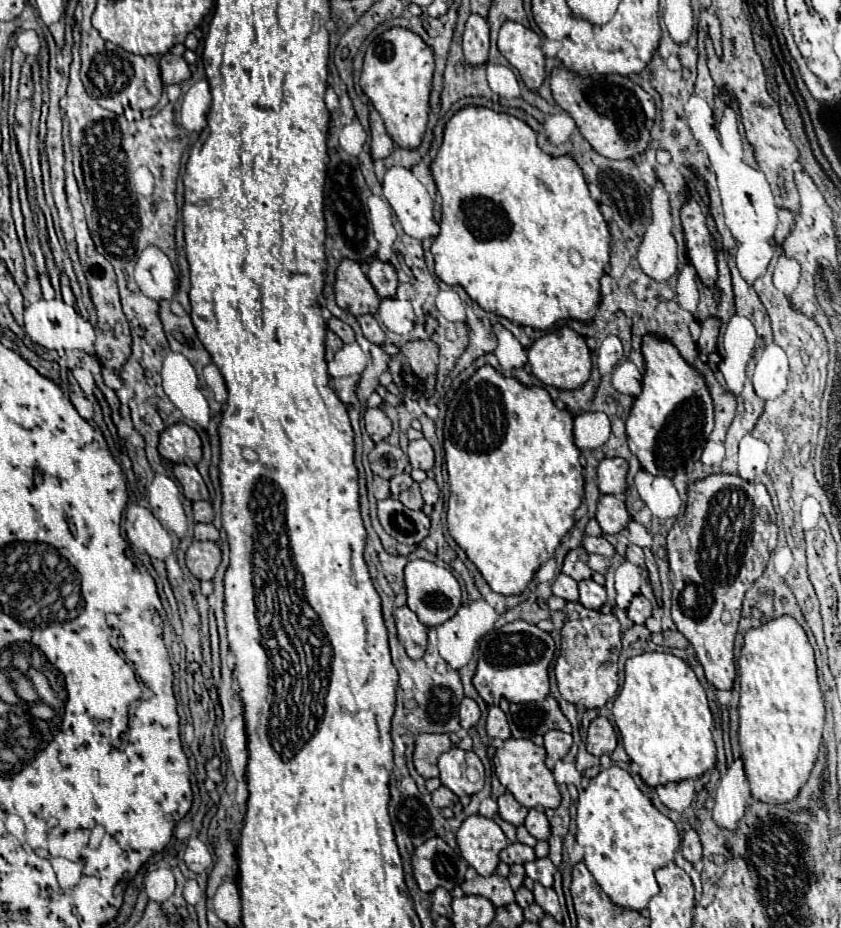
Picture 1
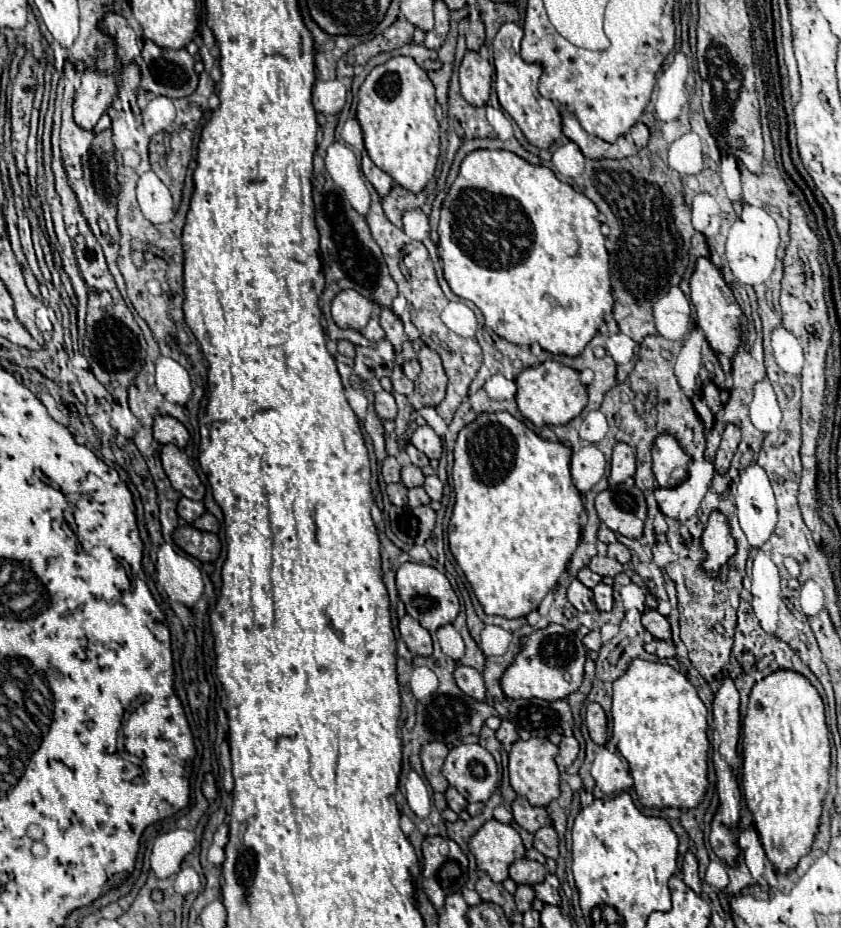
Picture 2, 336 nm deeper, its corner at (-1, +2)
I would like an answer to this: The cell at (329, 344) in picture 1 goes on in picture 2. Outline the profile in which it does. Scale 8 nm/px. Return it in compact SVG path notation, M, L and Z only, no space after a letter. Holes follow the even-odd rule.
M338 341L336 361L342 361L346 365L354 365L354 345L350 341Z

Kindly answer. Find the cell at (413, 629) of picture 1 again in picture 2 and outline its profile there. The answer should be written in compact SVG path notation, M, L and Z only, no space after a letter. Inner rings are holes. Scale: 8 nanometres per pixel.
M404 615L398 627L412 655L424 655L424 657L432 655L432 637L416 619L412 619L410 615Z

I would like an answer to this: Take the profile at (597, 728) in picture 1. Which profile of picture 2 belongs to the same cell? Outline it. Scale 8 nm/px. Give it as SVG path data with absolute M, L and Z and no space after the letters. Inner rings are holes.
M590 703L586 707L586 727L590 733L590 739L596 745L604 745L606 743L606 733L608 733L608 721L606 721L606 713L598 703Z

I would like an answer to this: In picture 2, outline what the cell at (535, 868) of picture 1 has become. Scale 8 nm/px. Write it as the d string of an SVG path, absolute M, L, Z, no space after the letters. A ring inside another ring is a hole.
M548 873L544 881L534 885L534 891L540 901L544 901L548 905L560 905L560 883L558 883L556 875Z

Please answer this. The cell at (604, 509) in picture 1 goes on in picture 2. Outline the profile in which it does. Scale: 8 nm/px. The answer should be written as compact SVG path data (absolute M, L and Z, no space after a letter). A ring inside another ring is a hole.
M632 479L596 495L596 511L614 533L638 539L646 521L646 499Z

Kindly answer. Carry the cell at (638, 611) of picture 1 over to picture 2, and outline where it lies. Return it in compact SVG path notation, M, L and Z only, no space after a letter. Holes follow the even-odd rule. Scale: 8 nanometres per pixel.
M650 609L642 615L642 625L656 637L656 639L670 639L670 623L664 615L656 609Z

